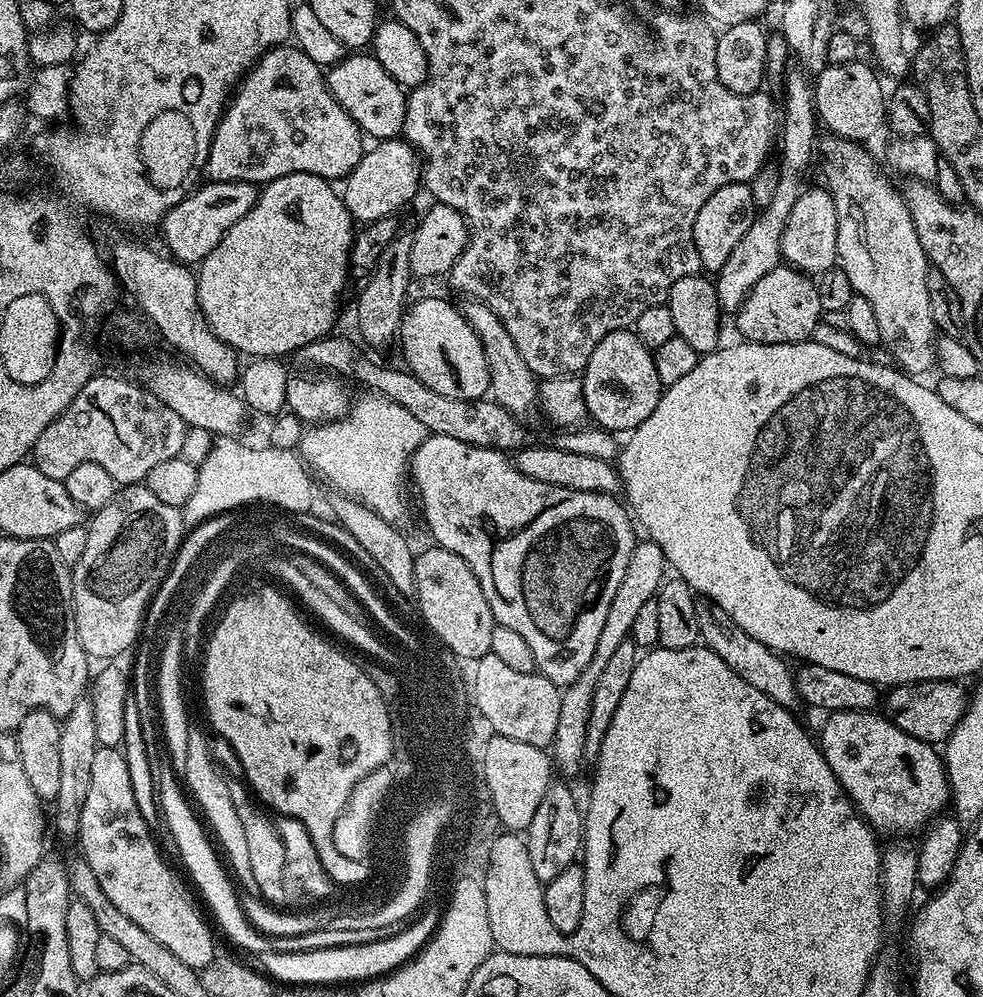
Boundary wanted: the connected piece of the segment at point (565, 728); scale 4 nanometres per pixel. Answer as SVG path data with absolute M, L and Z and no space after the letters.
M644 538L632 547L630 562L626 562L626 574L622 574L622 582L618 582L618 590L614 590L614 599L610 601L610 610L606 613L606 622L602 625L602 634L598 634L598 646L594 646L594 658L586 662L586 670L569 684L563 685L560 701L562 707L558 710L558 730L554 730L554 738L550 745L550 755L555 767L566 776L576 776L580 767L586 764L584 743L586 742L586 724L589 721L590 706L593 703L594 686L605 665L623 640L632 635L634 617L642 611L646 602L654 599L660 591L660 585L666 579L666 569L669 567L664 551L654 541Z

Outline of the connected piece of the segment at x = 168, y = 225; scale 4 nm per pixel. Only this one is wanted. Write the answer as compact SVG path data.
M218 180L205 185L205 188L197 192L195 189L182 202L175 204L162 221L164 240L169 248L167 251L171 259L179 260L181 264L199 265L206 254L210 254L210 250L222 242L226 230L230 230L230 226L234 226L234 222L238 222L238 218L242 218L256 204L257 185L241 180Z

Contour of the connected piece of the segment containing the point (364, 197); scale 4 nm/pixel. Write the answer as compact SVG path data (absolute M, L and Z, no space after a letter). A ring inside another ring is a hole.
M402 138L381 140L376 145L367 149L358 166L347 176L343 177L344 192L342 188L342 199L346 210L352 215L353 221L367 222L369 220L381 220L387 216L396 214L403 204L408 204L416 196L416 191L421 191L422 176L418 165L415 149Z

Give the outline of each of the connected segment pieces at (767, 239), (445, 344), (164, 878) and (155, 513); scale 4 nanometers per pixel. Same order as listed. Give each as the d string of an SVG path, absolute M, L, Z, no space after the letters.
M788 70L782 76L782 80L784 80L784 104L782 100L782 119L778 124L780 166L778 165L777 176L779 180L777 189L774 190L773 201L759 211L756 219L752 221L741 241L734 246L733 253L730 254L714 280L719 304L725 313L732 314L739 311L741 304L758 280L764 278L770 270L779 267L782 260L781 238L785 232L786 220L800 197L800 193L803 192L804 182L802 182L802 178L804 171L808 168L808 163L812 160L812 151L815 148L817 151L818 148L818 140L816 144L818 117L816 115L814 84L803 71L800 72Z
M428 296L425 300L413 299L411 303L404 309L404 317L400 319L400 330L398 333L398 345L404 351L404 360L406 363L407 371L411 372L418 379L424 383L430 390L437 391L438 394L445 395L446 398L452 399L464 399L464 400L478 400L487 397L490 392L490 366L488 365L488 359L486 358L486 350L482 348L482 342L475 330L470 326L470 322L464 316L463 311L459 307L455 308L448 300L439 300L436 296Z
M97 747L90 773L90 790L86 806L82 806L78 841L82 858L94 870L94 878L102 882L106 898L126 914L146 934L158 938L166 950L182 958L186 966L205 968L217 959L216 944L206 921L184 893L180 880L168 869L152 841L153 829L142 818L138 802L134 802L134 786L130 782L130 766L120 748Z
M143 483L121 487L116 496L99 508L91 519L92 524L87 525L86 551L71 569L72 609L85 654L107 662L114 654L129 651L133 647L131 644L139 638L140 626L145 623L145 612L172 566L185 538L186 525L181 509L166 506L166 502L160 501Z

